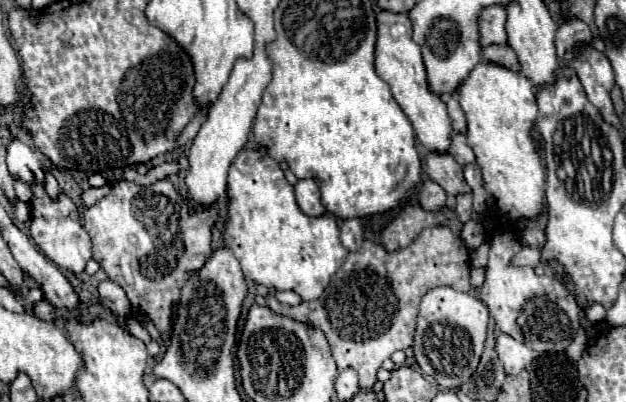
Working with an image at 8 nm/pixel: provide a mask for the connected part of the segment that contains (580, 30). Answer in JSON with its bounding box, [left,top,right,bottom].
[555,16,593,58]

